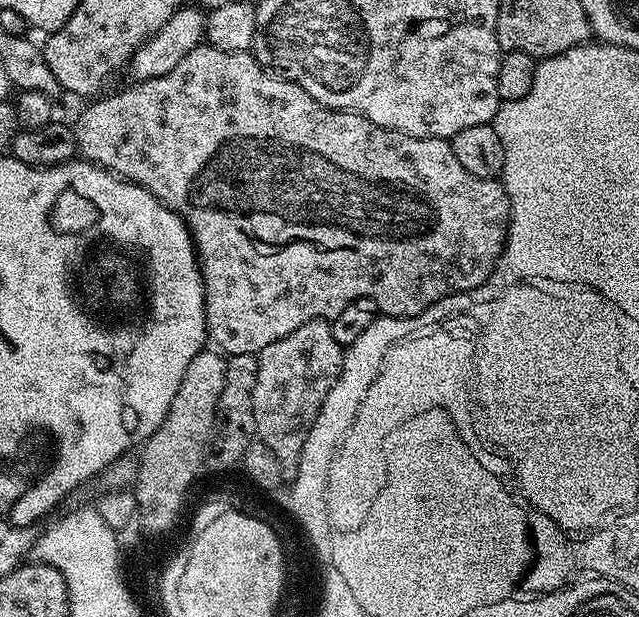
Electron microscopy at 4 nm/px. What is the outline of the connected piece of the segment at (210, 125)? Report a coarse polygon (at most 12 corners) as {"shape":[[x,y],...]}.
{"shape":[[199,44],[77,151],[178,213],[206,334],[494,273],[510,199],[449,139]]}

